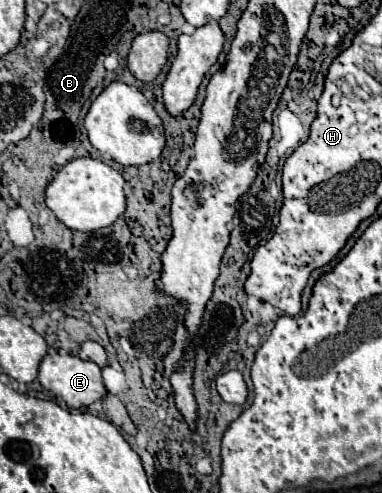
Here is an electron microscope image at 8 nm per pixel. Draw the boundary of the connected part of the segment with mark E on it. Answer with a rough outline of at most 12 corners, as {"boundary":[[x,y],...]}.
{"boundary":[[48,353],[38,381],[70,409],[106,395],[100,367]]}

